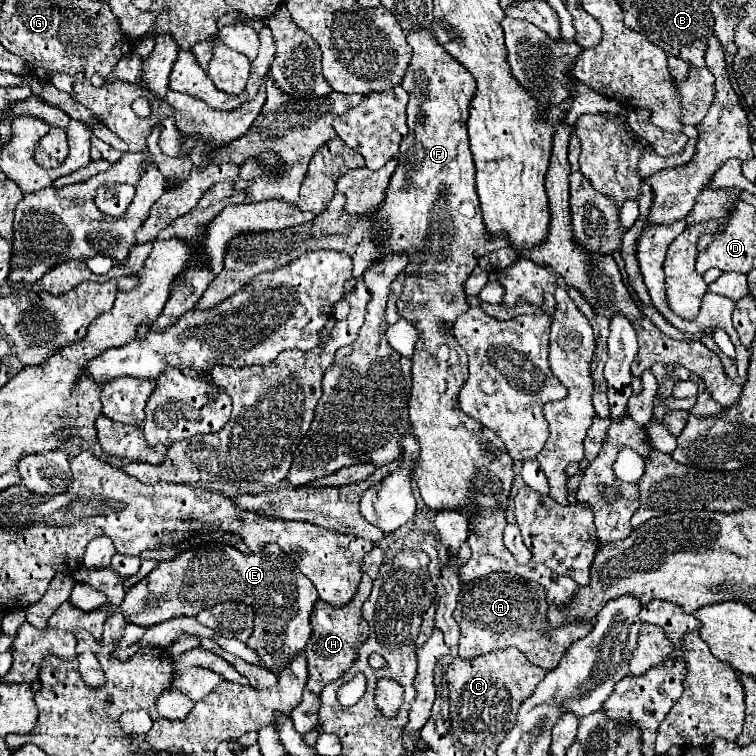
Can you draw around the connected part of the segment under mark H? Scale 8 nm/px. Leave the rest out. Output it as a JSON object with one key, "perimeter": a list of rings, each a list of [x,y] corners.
{"perimeter":[[[364,574],[356,596],[346,606],[334,608],[326,602],[320,602],[320,600],[316,602],[316,608],[314,608],[312,618],[310,618],[312,636],[310,636],[308,646],[306,646],[306,660],[308,660],[306,688],[310,692],[320,694],[320,690],[324,686],[334,682],[336,678],[342,678],[346,674],[346,670],[356,662],[356,654],[358,654],[360,646],[368,640],[368,626],[362,618],[362,604],[364,604],[364,600],[368,600],[368,594],[372,590],[372,582],[374,580]]]}

